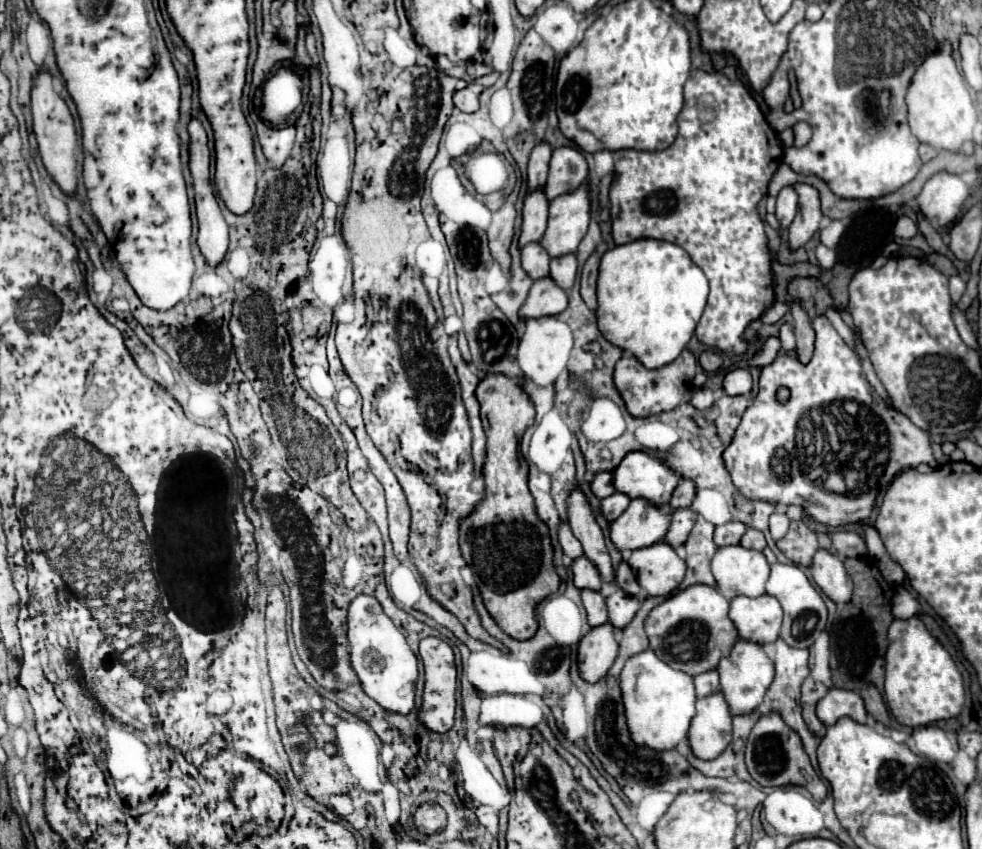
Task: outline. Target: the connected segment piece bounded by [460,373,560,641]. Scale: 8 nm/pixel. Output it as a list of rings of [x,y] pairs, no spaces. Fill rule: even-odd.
[[[486,375],[476,391],[474,391],[480,413],[486,413],[488,419],[488,431],[486,431],[486,457],[482,465],[482,477],[486,483],[486,495],[484,499],[474,507],[474,511],[460,521],[460,551],[466,561],[466,565],[472,569],[476,585],[480,589],[482,601],[490,617],[498,623],[498,627],[508,633],[512,639],[526,641],[530,639],[536,629],[536,605],[546,599],[548,595],[556,593],[560,587],[560,577],[554,571],[552,565],[552,545],[548,527],[540,517],[536,515],[534,497],[528,491],[528,465],[524,465],[518,457],[518,437],[516,433],[524,431],[528,425],[534,423],[534,405],[524,393],[524,389],[518,385],[518,381],[512,381],[504,375]]]

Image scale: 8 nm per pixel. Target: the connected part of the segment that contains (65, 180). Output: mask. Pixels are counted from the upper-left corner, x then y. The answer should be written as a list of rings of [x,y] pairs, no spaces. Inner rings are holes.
[[[40,71],[38,77],[34,79],[34,89],[32,89],[32,117],[34,117],[34,133],[38,139],[38,149],[44,161],[44,167],[48,175],[54,179],[54,183],[70,197],[76,195],[76,129],[72,115],[62,101],[62,97],[54,91],[52,87],[52,77],[46,71]]]

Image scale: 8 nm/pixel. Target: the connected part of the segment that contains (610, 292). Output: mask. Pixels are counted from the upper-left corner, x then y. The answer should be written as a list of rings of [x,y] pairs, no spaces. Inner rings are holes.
[[[638,239],[626,245],[616,245],[608,249],[598,267],[598,329],[616,347],[632,353],[646,369],[658,369],[660,365],[672,363],[688,345],[694,335],[696,323],[702,317],[708,297],[708,279],[702,269],[692,263],[688,253],[668,241]]]

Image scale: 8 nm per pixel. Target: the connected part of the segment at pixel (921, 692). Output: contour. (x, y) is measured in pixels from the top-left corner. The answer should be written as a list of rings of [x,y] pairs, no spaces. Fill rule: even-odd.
[[[914,615],[906,620],[894,619],[888,629],[887,638],[889,644],[886,651],[884,695],[896,721],[908,727],[918,727],[957,717],[964,701],[962,675],[958,673],[948,651],[926,631],[919,616]]]

